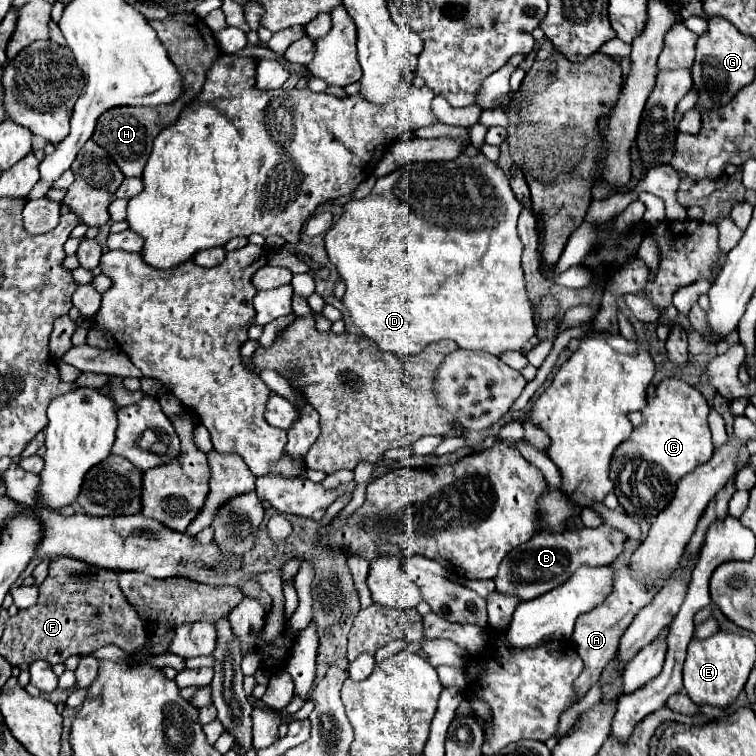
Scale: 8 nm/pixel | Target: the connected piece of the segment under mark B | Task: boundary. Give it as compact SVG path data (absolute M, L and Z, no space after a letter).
M602 524L594 530L588 530L586 526L582 526L576 532L566 530L562 534L542 530L536 536L532 536L526 544L520 544L518 548L514 548L514 552L506 554L506 560L502 560L498 574L494 578L496 592L516 596L522 602L534 600L562 586L582 566L588 566L588 568L608 566L622 552L624 542L626 542L626 536L608 524Z

